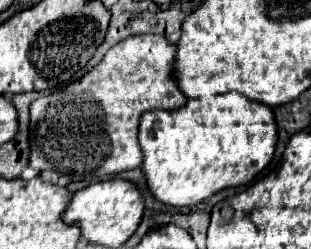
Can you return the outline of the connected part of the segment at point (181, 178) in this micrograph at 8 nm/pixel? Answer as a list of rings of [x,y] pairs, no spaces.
[[[225,92],[209,98],[191,98],[185,102],[185,106],[175,110],[145,112],[139,122],[139,144],[143,152],[141,170],[145,174],[149,192],[163,204],[183,208],[195,206],[223,188],[249,184],[259,172],[263,172],[275,152],[277,126],[269,106],[235,92]]]

